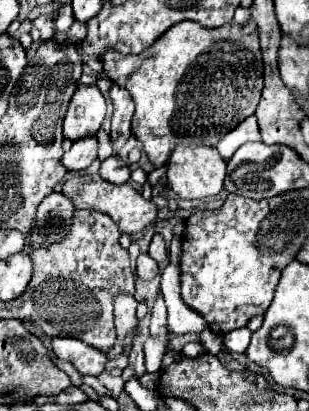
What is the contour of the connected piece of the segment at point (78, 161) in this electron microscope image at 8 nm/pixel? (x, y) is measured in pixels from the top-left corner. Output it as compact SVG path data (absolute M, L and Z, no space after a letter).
M88 136L84 140L74 142L72 148L62 156L60 164L68 172L80 172L80 170L86 170L92 164L92 160L96 158L96 152L98 152L96 136Z

